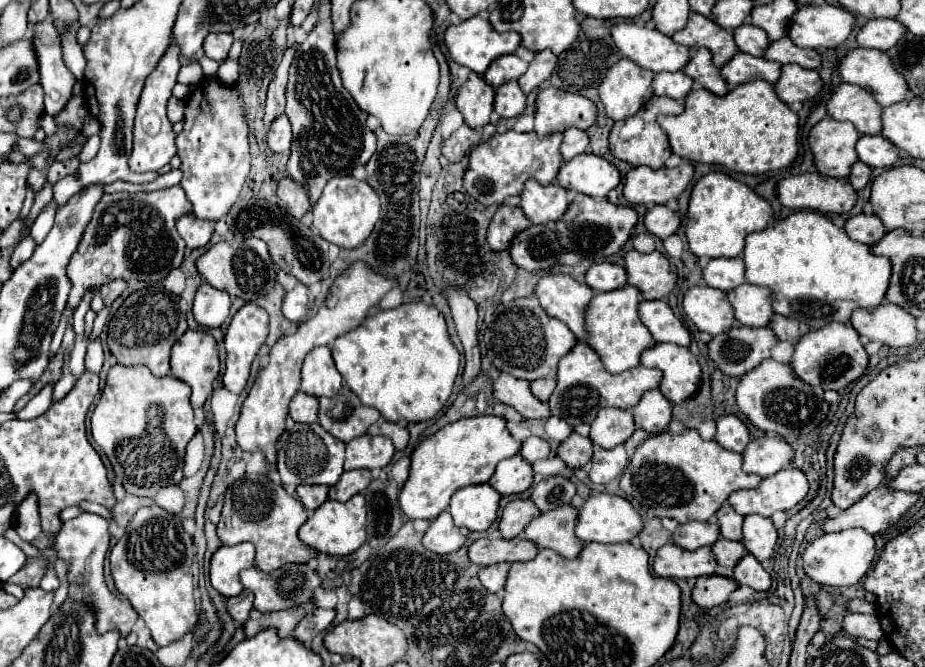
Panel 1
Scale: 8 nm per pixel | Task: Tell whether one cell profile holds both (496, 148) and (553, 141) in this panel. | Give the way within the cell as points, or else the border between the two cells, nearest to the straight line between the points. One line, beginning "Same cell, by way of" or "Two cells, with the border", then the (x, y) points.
Same cell, by way of (497, 149)

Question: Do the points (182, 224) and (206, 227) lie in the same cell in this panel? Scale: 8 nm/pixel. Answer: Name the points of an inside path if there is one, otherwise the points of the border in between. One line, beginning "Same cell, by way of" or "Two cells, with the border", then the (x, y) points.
Same cell, by way of (195, 231)

